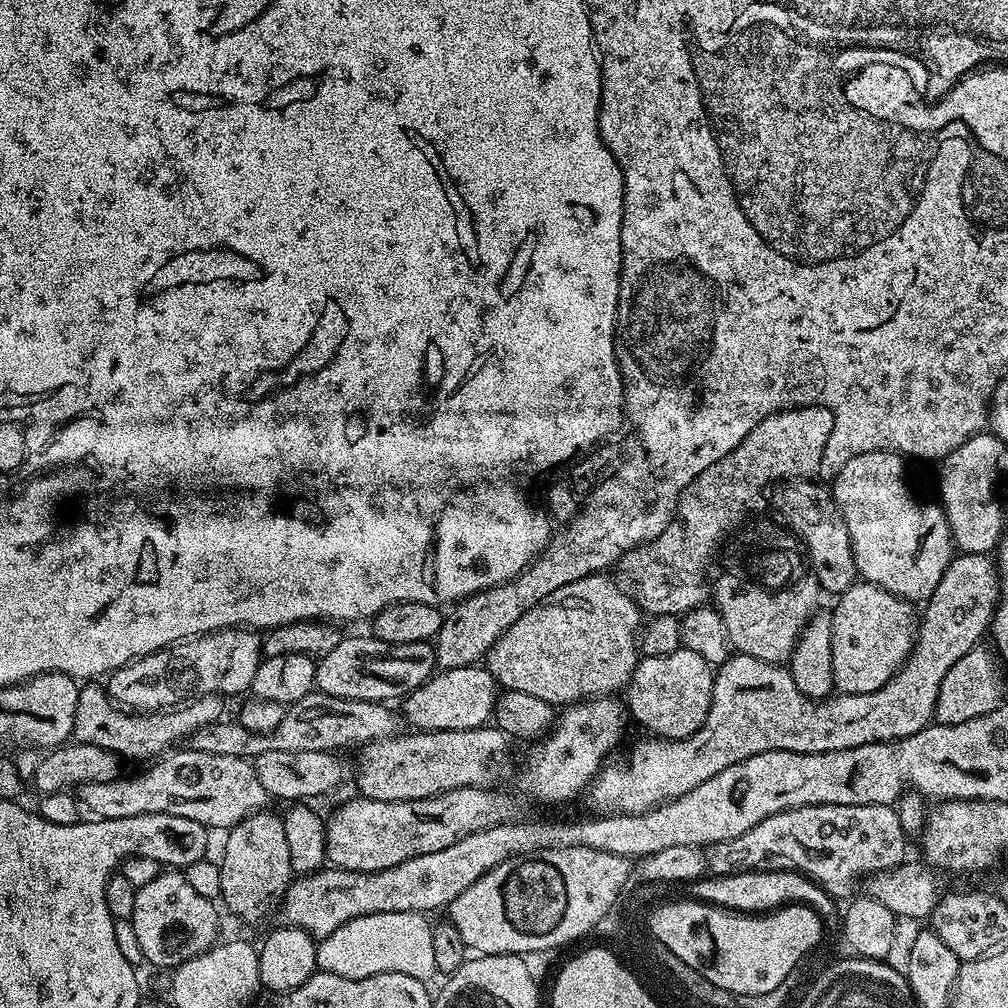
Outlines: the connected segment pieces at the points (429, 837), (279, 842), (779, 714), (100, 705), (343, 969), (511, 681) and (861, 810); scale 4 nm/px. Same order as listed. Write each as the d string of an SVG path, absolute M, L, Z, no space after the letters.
M458 788L442 796L410 802L348 800L332 817L327 817L325 850L327 863L351 872L377 872L398 866L415 856L446 850L462 838L499 824L515 824L526 806L501 790Z
M268 811L250 814L242 822L227 829L224 857L219 857L218 860L222 874L222 901L238 919L245 920L248 924L254 923L259 916L266 915L271 908L273 911L294 879L282 819Z
M955 555L930 599L923 605L924 612L922 608L911 654L886 686L878 691L870 691L869 694L836 694L827 700L811 700L798 690L798 686L794 686L794 678L787 667L762 662L762 658L753 656L729 655L715 669L712 677L712 701L704 725L685 740L644 738L648 740L638 741L625 756L617 755L615 759L605 763L586 789L584 799L589 804L589 813L638 816L643 812L651 812L669 800L677 800L682 798L682 794L690 794L694 786L702 786L702 782L706 782L706 778L714 778L718 770L726 770L726 766L734 766L754 754L774 750L822 754L834 750L850 750L854 746L888 743L890 740L900 740L916 734L918 730L927 728L935 717L938 690L941 689L942 679L947 671L959 658L977 647L982 634L989 631L998 599L999 573L993 559L989 555Z
M88 682L81 687L78 710L74 714L71 739L78 744L102 746L121 758L151 761L169 751L180 739L191 737L199 728L215 724L221 719L225 701L218 696L198 696L175 710L161 710L147 714L129 714L113 704L107 691L99 683Z
M383 912L359 916L334 930L334 934L323 937L316 945L316 966L321 972L333 972L342 978L361 980L374 974L410 974L425 982L437 975L434 966L434 942L432 941L433 925L428 924L429 917L418 912Z
M608 574L578 578L554 594L543 604L535 604L488 652L486 667L501 689L522 694L534 694L553 706L575 704L585 698L608 698L616 691L627 689L638 659L638 633L642 628L642 609L627 591Z
M891 804L802 806L770 814L770 818L762 818L762 822L746 830L746 834L711 845L706 852L706 868L716 876L735 876L737 872L799 872L819 884L833 898L851 897L856 880L863 881L876 872L885 872L905 863L904 843L906 837L896 809Z

